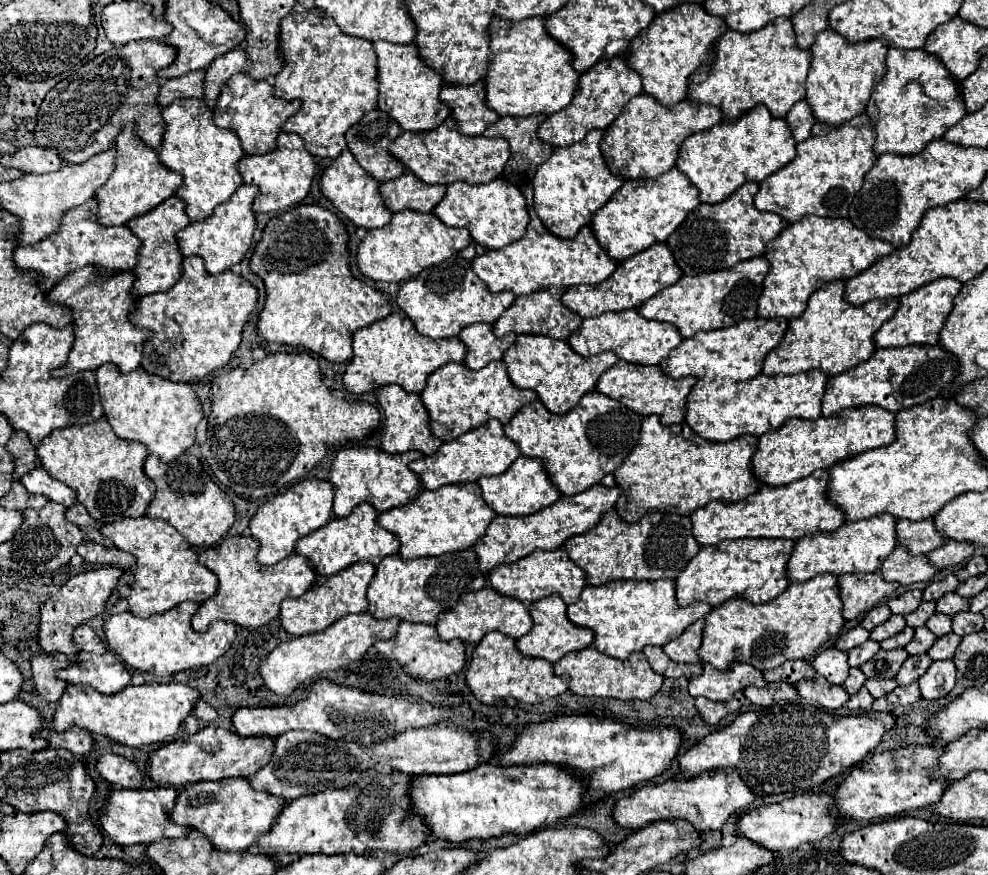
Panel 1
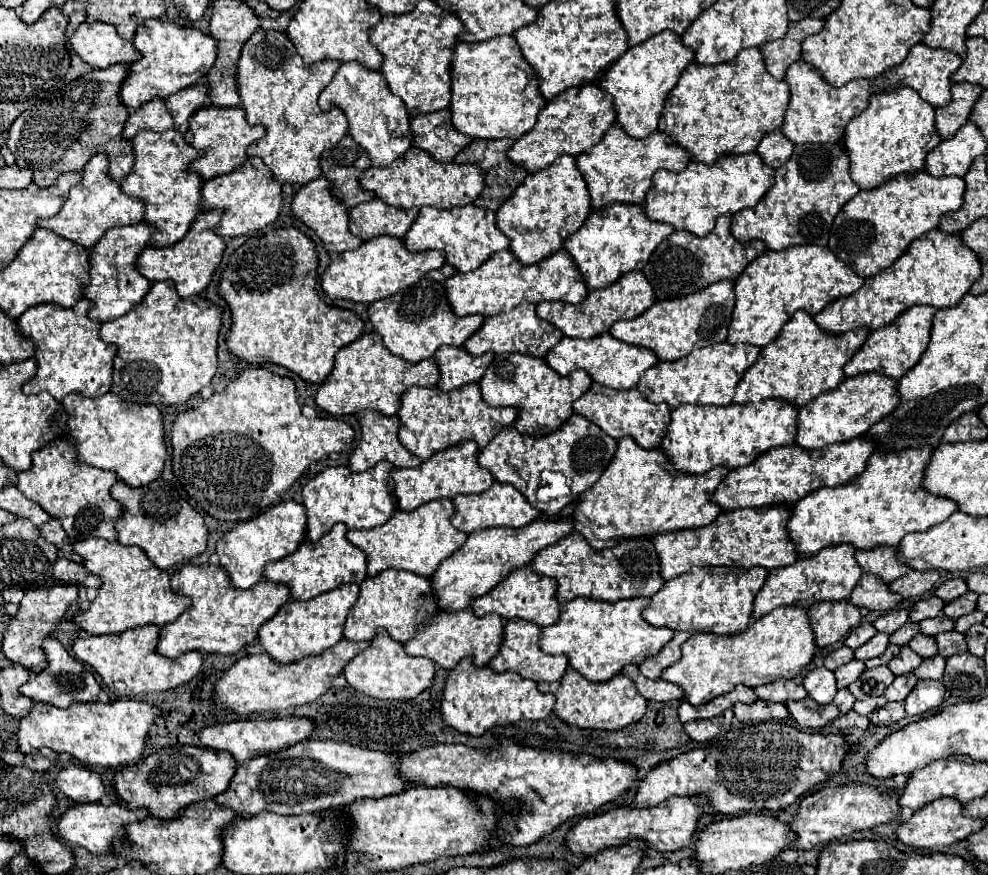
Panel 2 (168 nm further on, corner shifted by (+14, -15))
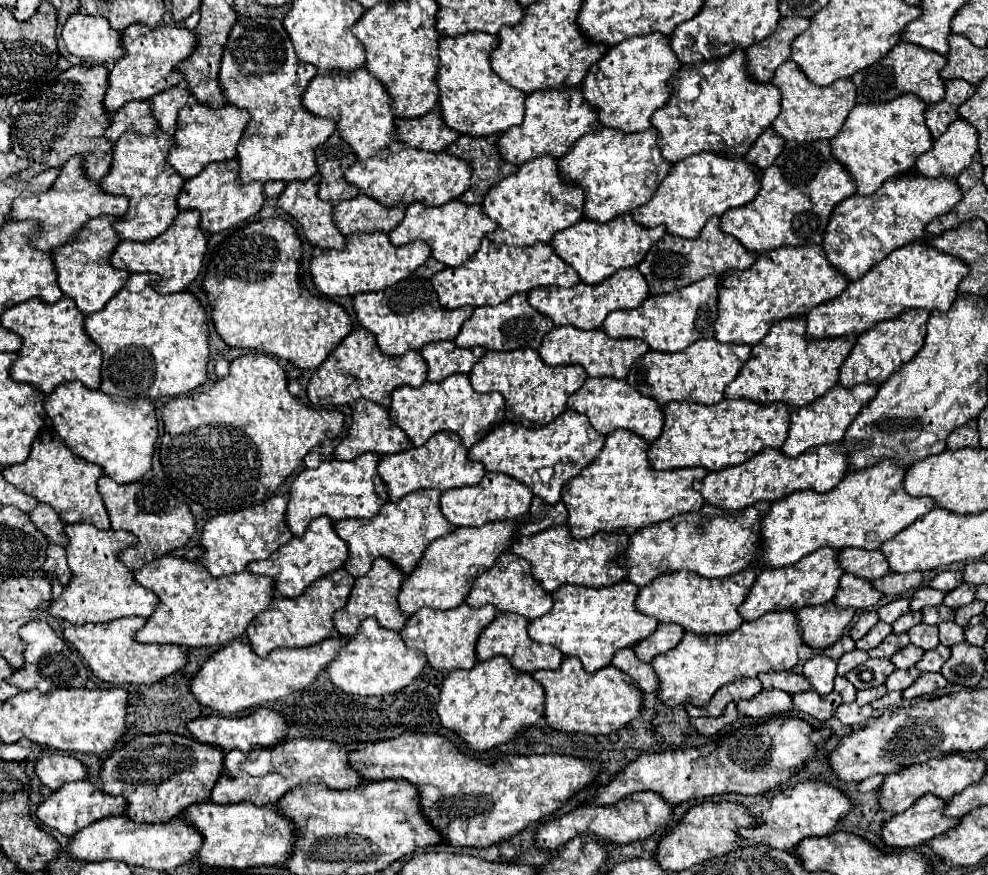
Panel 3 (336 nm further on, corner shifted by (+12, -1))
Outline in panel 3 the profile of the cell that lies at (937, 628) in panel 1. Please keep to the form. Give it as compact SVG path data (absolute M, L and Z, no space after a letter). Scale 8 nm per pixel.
M919 623L915 625L911 631L909 631L909 637L911 637L911 643L929 651L929 649L935 649L939 645L939 631L937 627L933 625L925 625L925 623Z

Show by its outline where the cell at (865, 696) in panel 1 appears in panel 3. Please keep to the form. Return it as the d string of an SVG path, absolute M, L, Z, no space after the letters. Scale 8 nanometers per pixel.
M841 703L835 711L835 717L845 725L855 725L865 721L865 715L857 703Z

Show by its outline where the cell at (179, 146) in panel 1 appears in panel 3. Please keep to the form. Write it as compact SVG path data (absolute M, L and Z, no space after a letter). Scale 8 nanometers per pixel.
M163 131L151 135L123 133L113 147L113 161L109 173L99 181L99 187L111 195L129 197L129 211L113 223L113 229L119 233L119 239L131 241L151 241L165 233L173 223L177 209L177 195L183 187L183 179L167 165L167 155L171 151L173 137Z

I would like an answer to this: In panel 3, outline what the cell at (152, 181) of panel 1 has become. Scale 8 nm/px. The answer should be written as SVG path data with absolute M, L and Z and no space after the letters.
M71 157L59 171L59 177L51 185L47 193L33 195L33 197L19 197L11 205L11 221L37 221L39 231L31 235L31 247L39 251L53 251L59 245L65 245L75 239L77 231L93 217L99 215L113 215L121 217L129 209L129 199L127 197L117 197L117 195L107 195L99 189L97 181L91 181L85 177L85 171L81 167L81 159Z

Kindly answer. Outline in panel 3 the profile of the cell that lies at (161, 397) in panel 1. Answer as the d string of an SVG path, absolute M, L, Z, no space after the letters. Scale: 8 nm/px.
M75 381L59 385L45 397L43 407L63 443L87 463L99 465L113 481L123 485L139 481L151 469L153 449L159 435L155 407L151 401L111 397L99 389L85 389L79 381Z

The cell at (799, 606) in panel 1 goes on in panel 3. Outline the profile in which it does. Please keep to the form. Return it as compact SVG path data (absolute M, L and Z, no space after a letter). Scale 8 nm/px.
M793 611L767 613L767 615L759 617L757 621L739 625L739 629L735 629L733 633L727 633L727 635L699 637L699 635L693 635L693 633L685 633L675 649L669 649L667 653L661 653L659 657L655 657L655 661L651 661L651 667L653 667L653 671L657 675L657 681L659 681L657 695L665 705L691 703L695 707L705 707L711 701L711 697L715 695L715 691L721 689L727 683L739 681L743 677L757 677L763 671L793 669L797 665L797 651L799 651L801 645L803 645L803 641L801 641L799 627L797 627L797 617L795 617Z

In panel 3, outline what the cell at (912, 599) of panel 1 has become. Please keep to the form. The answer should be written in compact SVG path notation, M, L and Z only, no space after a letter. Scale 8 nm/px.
M899 597L899 599L895 599L895 601L891 601L891 603L887 603L887 605L883 605L883 607L877 609L879 619L885 621L885 623L889 623L889 625L893 621L897 621L901 615L905 615L907 611L909 611L909 601L905 597Z

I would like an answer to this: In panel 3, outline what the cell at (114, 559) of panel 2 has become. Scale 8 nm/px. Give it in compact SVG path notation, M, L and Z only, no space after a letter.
M89 523L65 525L65 535L69 539L65 551L73 579L69 581L69 585L65 585L59 599L51 601L47 609L49 615L59 617L73 625L109 623L119 617L131 615L151 617L151 613L159 605L157 595L143 589L141 585L135 585L133 573L123 563L117 561L117 553L135 543L135 535L115 529L99 531Z

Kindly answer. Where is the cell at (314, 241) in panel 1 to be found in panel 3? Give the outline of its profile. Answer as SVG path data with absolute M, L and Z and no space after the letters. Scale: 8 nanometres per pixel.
M265 219L239 225L225 233L223 241L213 251L203 277L203 289L211 305L211 319L217 335L229 347L255 349L293 361L299 369L317 369L327 355L351 333L351 319L345 309L331 299L315 297L299 283L299 259L303 247L297 231L283 219Z

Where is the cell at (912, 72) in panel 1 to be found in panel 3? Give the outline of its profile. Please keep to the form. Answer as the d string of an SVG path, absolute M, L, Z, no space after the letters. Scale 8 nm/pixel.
M915 95L895 97L889 103L855 105L841 133L831 139L831 153L849 171L859 195L873 195L887 179L909 173L921 153L931 149L931 133L925 125L923 101Z

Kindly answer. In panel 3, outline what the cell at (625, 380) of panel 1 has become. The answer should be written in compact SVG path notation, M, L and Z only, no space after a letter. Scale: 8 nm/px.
M589 377L583 383L583 387L575 395L569 397L567 409L587 415L593 429L603 435L609 435L615 429L627 429L627 431L643 437L647 443L653 443L655 439L659 439L659 433L663 429L663 419L665 419L661 407L653 399L643 397L641 393L631 389L627 385L627 381L619 381L619 379L611 379L611 377L603 377L603 379Z

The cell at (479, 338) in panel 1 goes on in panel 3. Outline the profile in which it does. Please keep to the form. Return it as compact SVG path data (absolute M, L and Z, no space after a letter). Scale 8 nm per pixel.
M439 341L425 345L421 355L427 363L427 381L437 383L453 373L469 373L471 367L485 355L485 349L461 349L453 341Z

